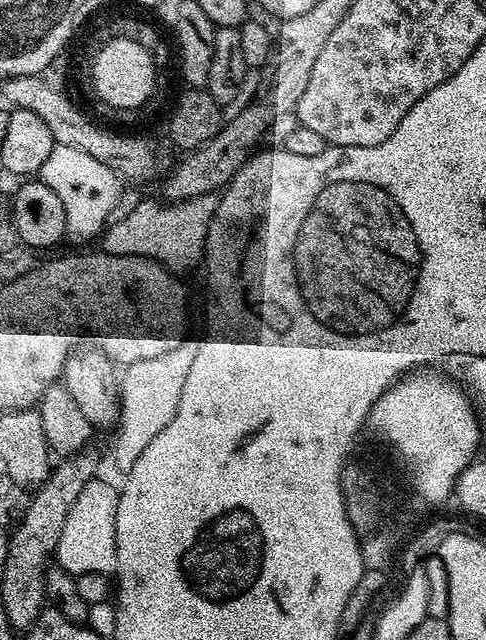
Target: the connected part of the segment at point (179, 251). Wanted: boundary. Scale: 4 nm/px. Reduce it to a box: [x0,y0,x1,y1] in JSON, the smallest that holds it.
[100,192,219,274]

